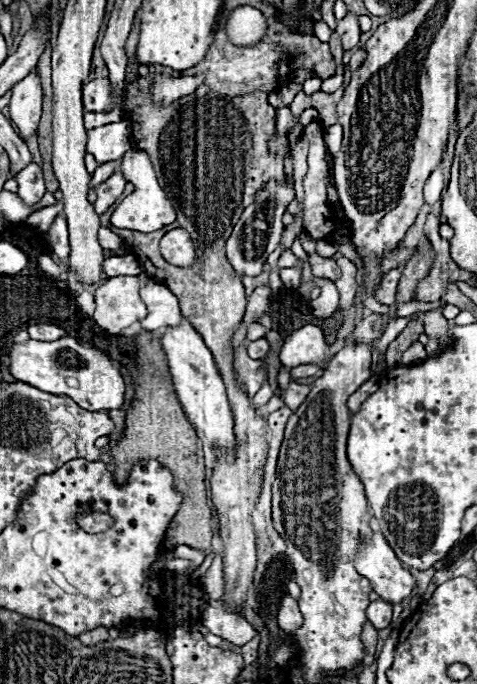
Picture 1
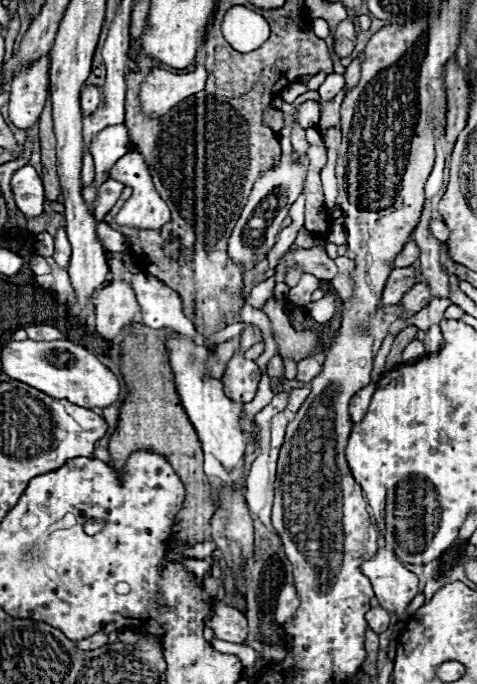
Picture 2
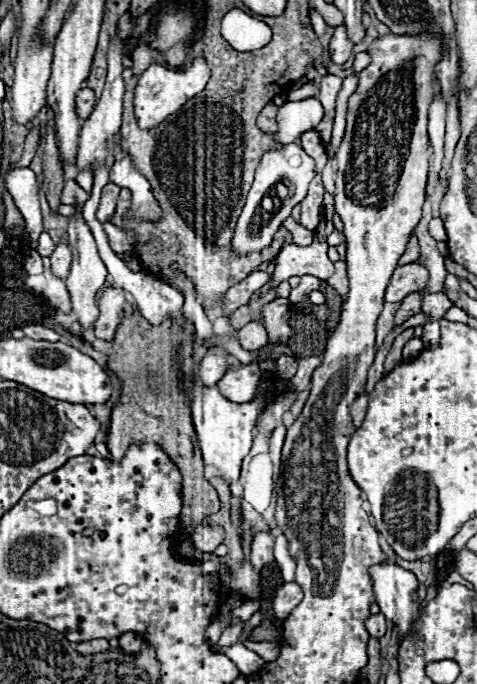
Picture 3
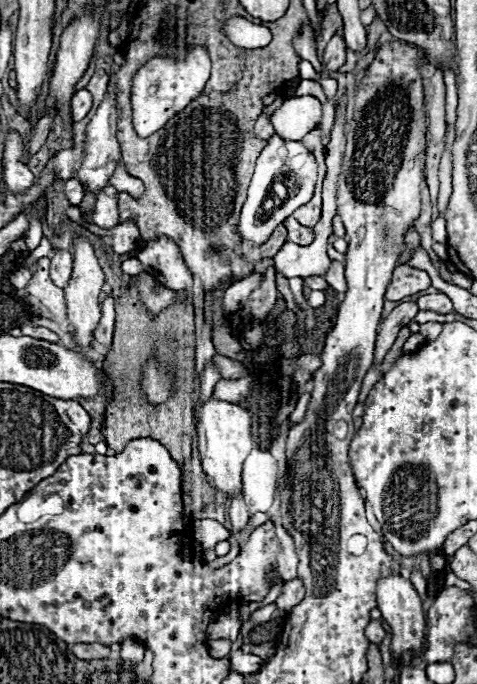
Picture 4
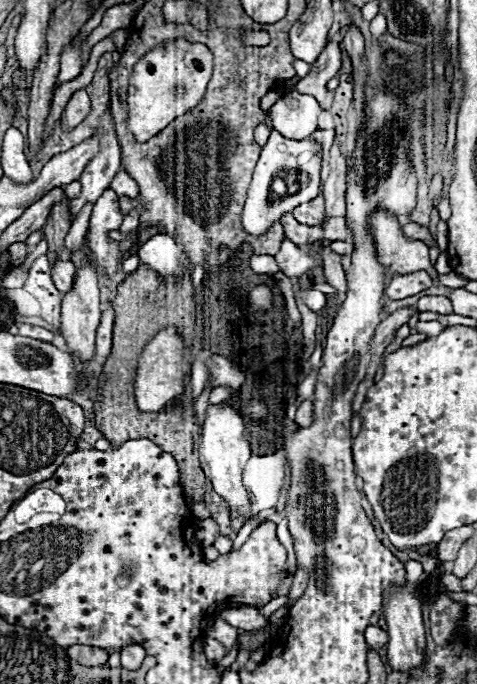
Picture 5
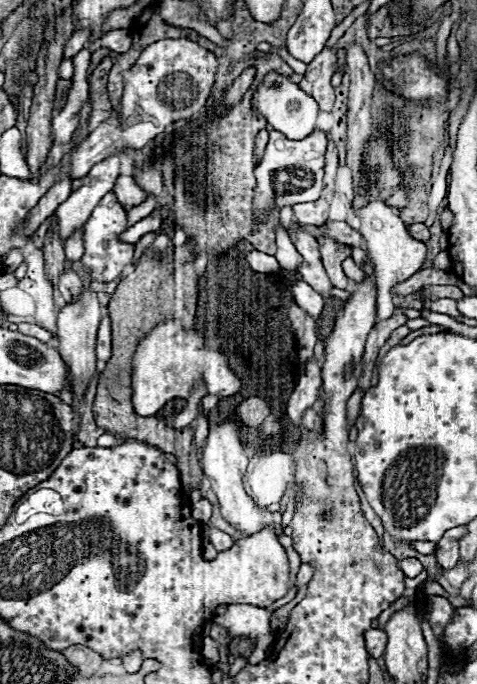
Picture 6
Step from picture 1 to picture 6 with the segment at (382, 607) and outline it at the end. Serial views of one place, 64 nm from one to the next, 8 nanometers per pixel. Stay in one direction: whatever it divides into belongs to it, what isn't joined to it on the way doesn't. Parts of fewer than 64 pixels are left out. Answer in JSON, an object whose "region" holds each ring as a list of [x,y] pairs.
{"region":[[[370,628],[366,632],[366,652],[370,658],[374,660],[380,660],[384,650],[386,650],[386,644],[388,644],[388,636],[384,630],[380,628]]]}

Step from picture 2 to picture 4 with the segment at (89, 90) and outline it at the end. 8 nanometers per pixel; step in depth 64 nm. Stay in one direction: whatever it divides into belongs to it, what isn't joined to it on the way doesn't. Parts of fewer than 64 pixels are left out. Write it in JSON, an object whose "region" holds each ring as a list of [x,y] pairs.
{"region":[[[86,89],[74,93],[72,100],[70,100],[72,122],[80,122],[82,118],[86,118],[86,114],[90,112],[90,106],[92,106],[92,96]]]}

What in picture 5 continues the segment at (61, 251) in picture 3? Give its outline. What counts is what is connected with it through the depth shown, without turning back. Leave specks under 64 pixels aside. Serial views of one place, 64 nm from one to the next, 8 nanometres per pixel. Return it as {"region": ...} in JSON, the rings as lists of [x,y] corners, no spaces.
{"region":[[[60,258],[54,266],[52,266],[52,280],[56,284],[56,288],[62,294],[68,294],[74,286],[76,280],[76,268],[68,258]]]}

